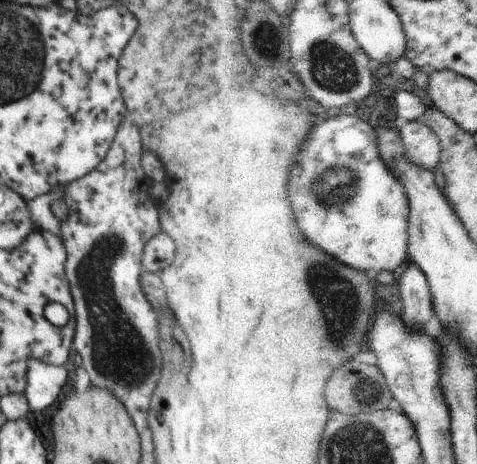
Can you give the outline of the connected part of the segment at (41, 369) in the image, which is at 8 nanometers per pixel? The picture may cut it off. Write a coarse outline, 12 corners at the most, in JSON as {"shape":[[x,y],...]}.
{"shape":[[28,359],[24,393],[34,411],[58,403],[64,366]]}

